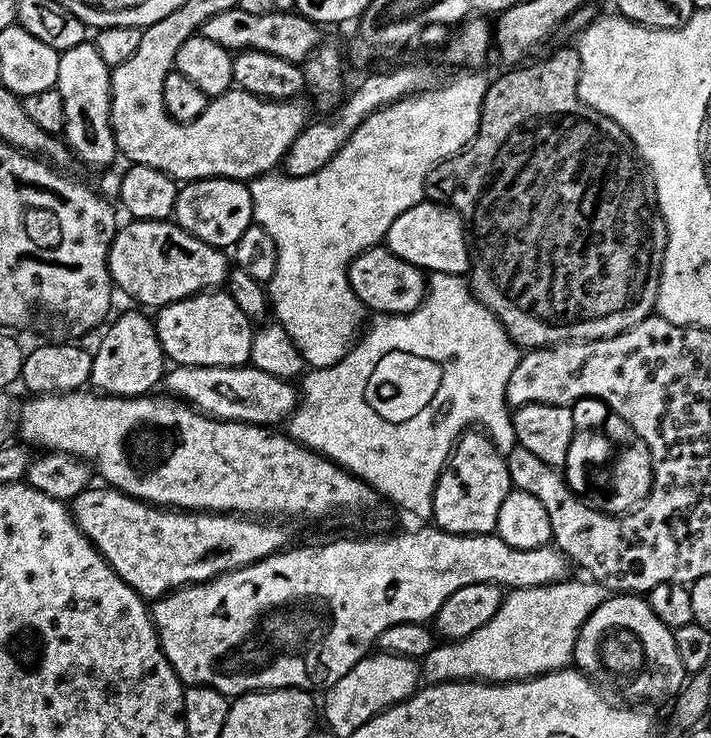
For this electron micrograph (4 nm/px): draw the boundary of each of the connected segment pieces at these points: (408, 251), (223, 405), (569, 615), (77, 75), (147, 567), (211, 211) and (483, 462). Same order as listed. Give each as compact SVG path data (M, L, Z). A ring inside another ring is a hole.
M421 202L398 214L398 218L390 222L386 247L398 254L398 258L423 268L428 274L441 272L464 276L470 267L464 222L456 209L444 202Z
M172 366L165 371L162 388L167 395L191 404L206 416L243 424L283 425L295 412L298 403L298 388L291 379L275 377L253 366Z
M572 579L542 587L511 589L486 626L479 627L464 640L433 645L430 654L420 662L421 677L428 684L464 679L507 684L567 667L573 661L573 648L581 626L610 595L608 589L596 581Z
M85 42L60 53L58 82L55 86L62 94L62 106L66 106L66 126L62 133L71 155L92 168L104 168L112 159L117 159L116 139L112 133L112 74L95 43Z
M89 486L83 488L70 502L70 511L72 520L82 530L82 534L86 537L97 550L102 554L102 558L114 570L114 574L118 574L118 578L122 578L122 582L126 582L140 596L144 597L145 601L155 602L161 596L166 596L170 592L176 591L178 588L187 588L189 584L205 584L208 580L213 580L215 576L220 576L223 572L229 572L235 568L242 566L250 566L254 562L258 562L267 556L273 556L274 553L289 547L288 532L283 528L283 523L280 522L261 522L256 518L249 518L239 514L225 514L222 512L186 512L183 510L173 510L163 506L154 504L146 504L143 500L136 500L132 496L126 495L124 492L119 492L117 488L111 486Z
M202 178L187 181L176 193L172 216L174 223L182 230L221 250L234 249L242 234L254 224L248 185L245 181L234 178Z
M469 430L456 442L443 472L436 480L432 499L435 527L459 536L486 536L495 533L498 510L513 491L507 459L497 452L483 431Z

